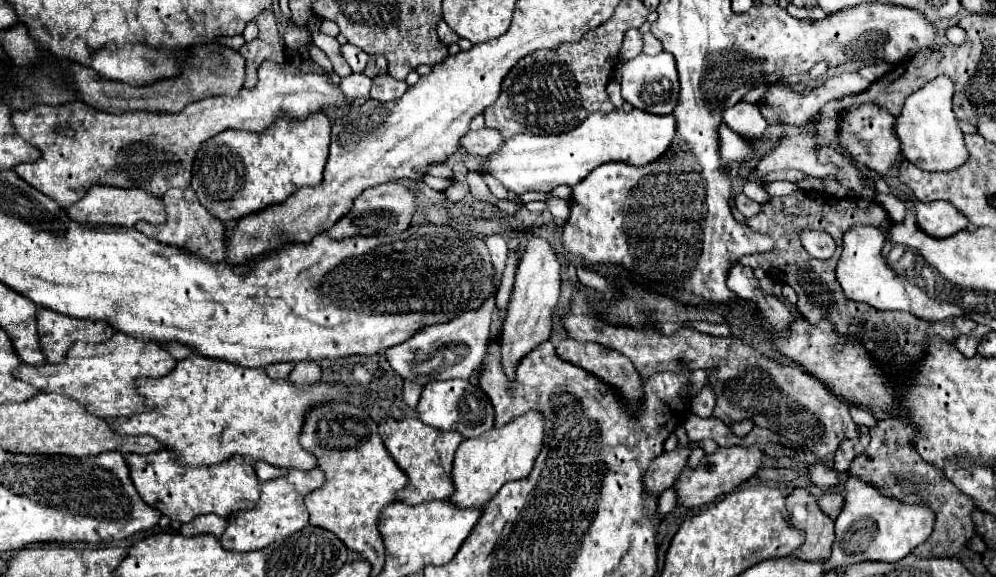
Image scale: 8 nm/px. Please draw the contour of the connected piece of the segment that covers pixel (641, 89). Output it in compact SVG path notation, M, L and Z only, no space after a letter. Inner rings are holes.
M641 53L635 59L623 61L621 73L623 73L621 95L627 103L655 115L669 115L673 111L679 97L679 81L677 81L675 59L669 53L659 53L655 57Z

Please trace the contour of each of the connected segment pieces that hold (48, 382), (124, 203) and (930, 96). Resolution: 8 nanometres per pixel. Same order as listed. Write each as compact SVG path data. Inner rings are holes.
M117 331L109 341L103 343L77 341L77 345L69 349L69 357L65 357L65 361L59 365L23 365L17 369L17 377L39 391L73 397L81 401L93 415L113 421L119 415L147 411L145 399L137 393L137 379L165 377L165 373L173 371L173 365L177 365L177 361L165 347Z
M93 185L77 203L67 207L67 215L77 223L109 223L109 225L125 225L133 227L137 221L161 223L165 221L163 203L159 197L153 197L141 189L119 189L107 185Z
M937 77L905 99L903 111L895 121L895 133L901 141L901 153L913 165L925 171L949 171L969 161L969 151L963 141L963 131L951 109L953 83L947 77Z

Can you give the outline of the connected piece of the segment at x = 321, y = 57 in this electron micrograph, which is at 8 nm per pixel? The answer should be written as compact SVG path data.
M311 45L311 49L309 49L309 55L311 55L311 59L317 63L317 65L321 65L323 69L327 69L327 71L331 71L331 63L329 63L329 59L327 59L327 55L319 49L319 47L315 47L315 45Z

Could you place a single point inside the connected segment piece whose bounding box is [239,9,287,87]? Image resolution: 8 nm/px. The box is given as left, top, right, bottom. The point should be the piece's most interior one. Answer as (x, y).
(268, 45)

